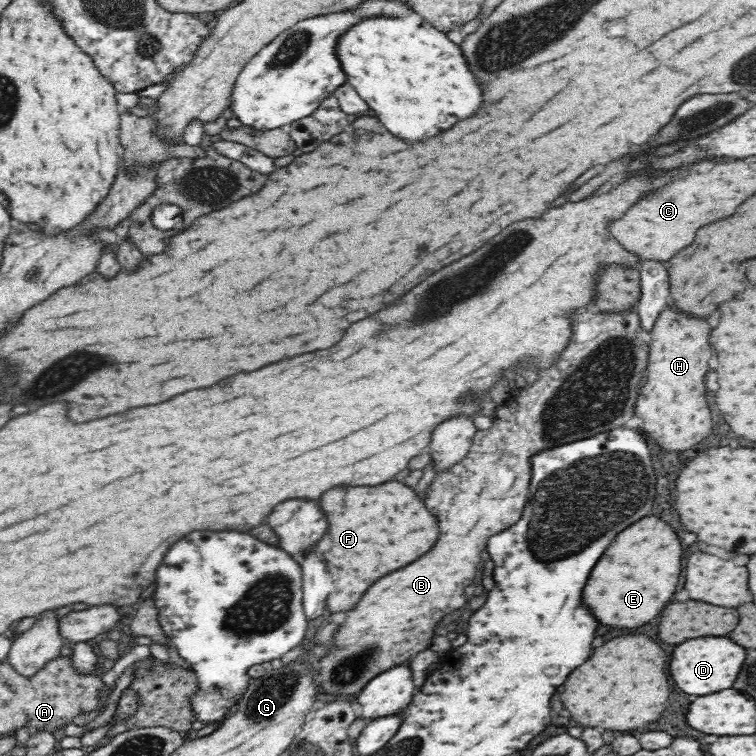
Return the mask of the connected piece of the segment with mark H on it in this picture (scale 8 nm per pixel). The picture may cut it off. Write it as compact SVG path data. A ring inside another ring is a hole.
M666 308L658 314L654 326L647 332L649 341L646 382L638 398L636 416L644 420L644 432L666 450L688 450L712 434L712 414L706 402L704 378L708 374L708 344L712 324L708 318Z

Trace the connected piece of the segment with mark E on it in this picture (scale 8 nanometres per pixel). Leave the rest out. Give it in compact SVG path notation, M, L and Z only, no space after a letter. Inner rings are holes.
M656 514L644 516L614 538L614 544L590 574L584 600L602 624L618 628L642 626L674 598L682 574L682 554L674 528Z

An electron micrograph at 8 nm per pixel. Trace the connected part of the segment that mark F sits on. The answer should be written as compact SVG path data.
M384 482L380 486L334 486L320 496L320 506L328 514L330 528L316 544L318 552L332 560L336 578L327 608L333 612L350 610L360 594L378 578L394 572L426 554L438 534L438 518L424 506L418 494L402 482Z

